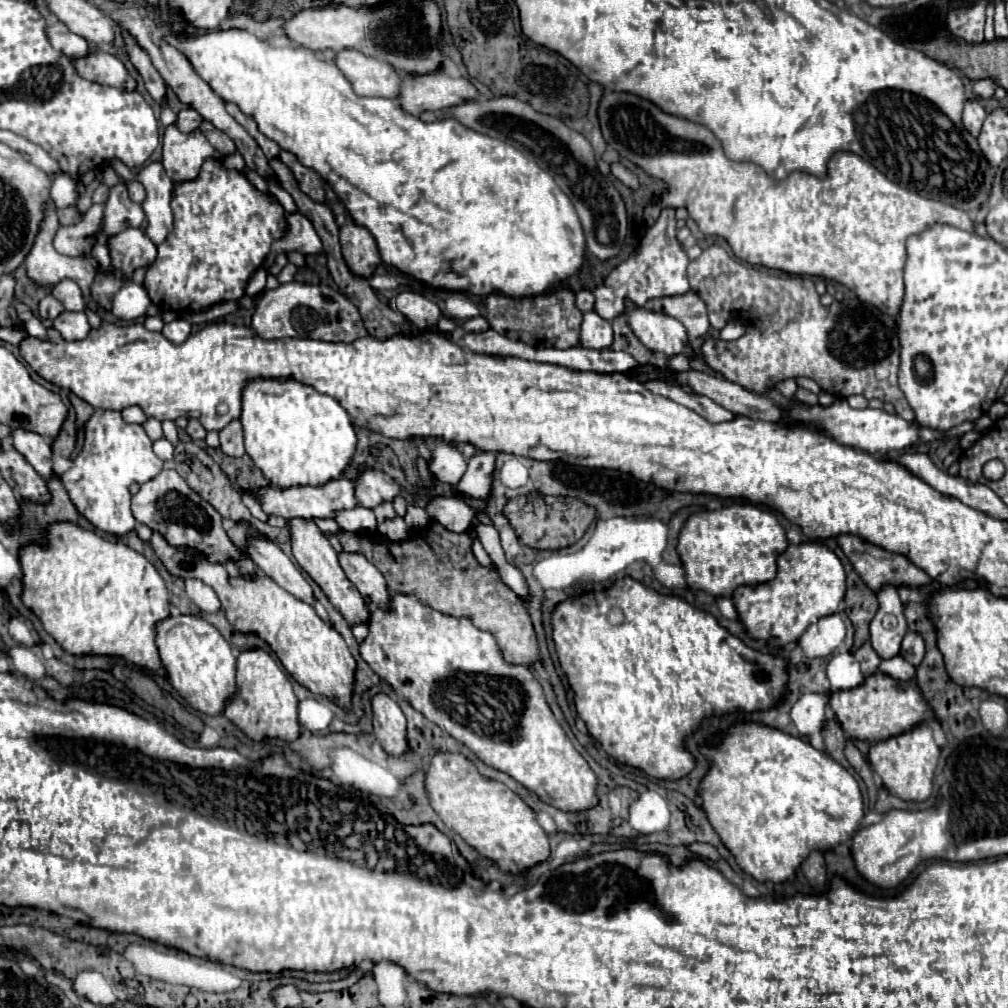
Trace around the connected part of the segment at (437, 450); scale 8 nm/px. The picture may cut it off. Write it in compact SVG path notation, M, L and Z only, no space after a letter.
M436 440L434 444L434 460L430 462L430 472L444 484L456 486L458 480L466 472L466 460L460 454L458 446L446 446L444 440Z

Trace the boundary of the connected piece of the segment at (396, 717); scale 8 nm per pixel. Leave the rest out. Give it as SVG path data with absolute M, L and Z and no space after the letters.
M378 694L372 700L374 708L374 736L378 738L380 746L390 756L402 756L408 752L408 738L406 738L406 716L402 714L400 706L390 700L386 694Z

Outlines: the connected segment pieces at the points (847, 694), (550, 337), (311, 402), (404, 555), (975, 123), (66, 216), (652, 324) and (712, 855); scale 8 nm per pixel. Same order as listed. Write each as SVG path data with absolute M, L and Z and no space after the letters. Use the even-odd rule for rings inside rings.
M882 672L868 676L864 684L852 690L832 692L828 704L834 710L844 732L852 738L866 742L882 742L892 736L900 736L928 720L928 704L920 696L920 692L914 686L910 686L910 682L894 680Z
M566 288L554 290L550 294L534 298L508 298L504 294L490 294L480 304L480 314L490 322L490 326L510 338L534 348L572 348L578 346L578 328L582 324L582 312L574 304L574 294Z
M252 380L246 384L244 388L244 394L242 394L242 416L240 416L240 422L244 426L244 440L246 440L246 454L252 458L254 466L280 490L286 490L286 488L292 488L292 486L318 486L318 484L326 484L334 478L338 478L352 462L354 458L354 452L356 452L356 432L352 430L352 422L350 422L350 416L348 412L330 396L326 394L318 394L312 386L306 386L306 384L300 384L296 380L288 380L288 382L278 382L278 380Z
M434 522L432 528L416 530L410 540L400 544L380 540L374 534L348 532L338 532L338 540L346 552L364 554L366 560L370 560L382 576L386 576L392 592L416 596L422 604L432 606L442 614L470 618L476 628L490 632L496 638L506 662L532 666L540 660L536 632L524 602L500 580L498 572L478 564L472 554L470 534L454 534ZM430 550L436 556L430 556Z
M970 98L964 106L964 112L962 112L962 124L964 128L972 134L972 136L978 136L980 130L982 130L982 122L986 118L986 112L984 112L984 106L978 98Z
M74 206L64 208L64 210L58 210L58 218L60 218L60 224L62 224L62 226L70 226L70 224L80 222L80 216L76 214Z
M628 304L626 314L630 328L646 348L666 356L684 354L686 358L692 358L694 350L688 346L686 328L676 318L670 318L662 312L636 308L632 304Z
M696 842L696 844L690 844L688 850L690 850L696 858L704 858L704 860L712 860L712 862L720 860L718 850L716 850L714 846L710 846L710 844L700 844L700 842Z

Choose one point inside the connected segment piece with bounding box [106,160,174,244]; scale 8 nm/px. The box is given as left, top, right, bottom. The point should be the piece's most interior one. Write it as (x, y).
(158, 186)

